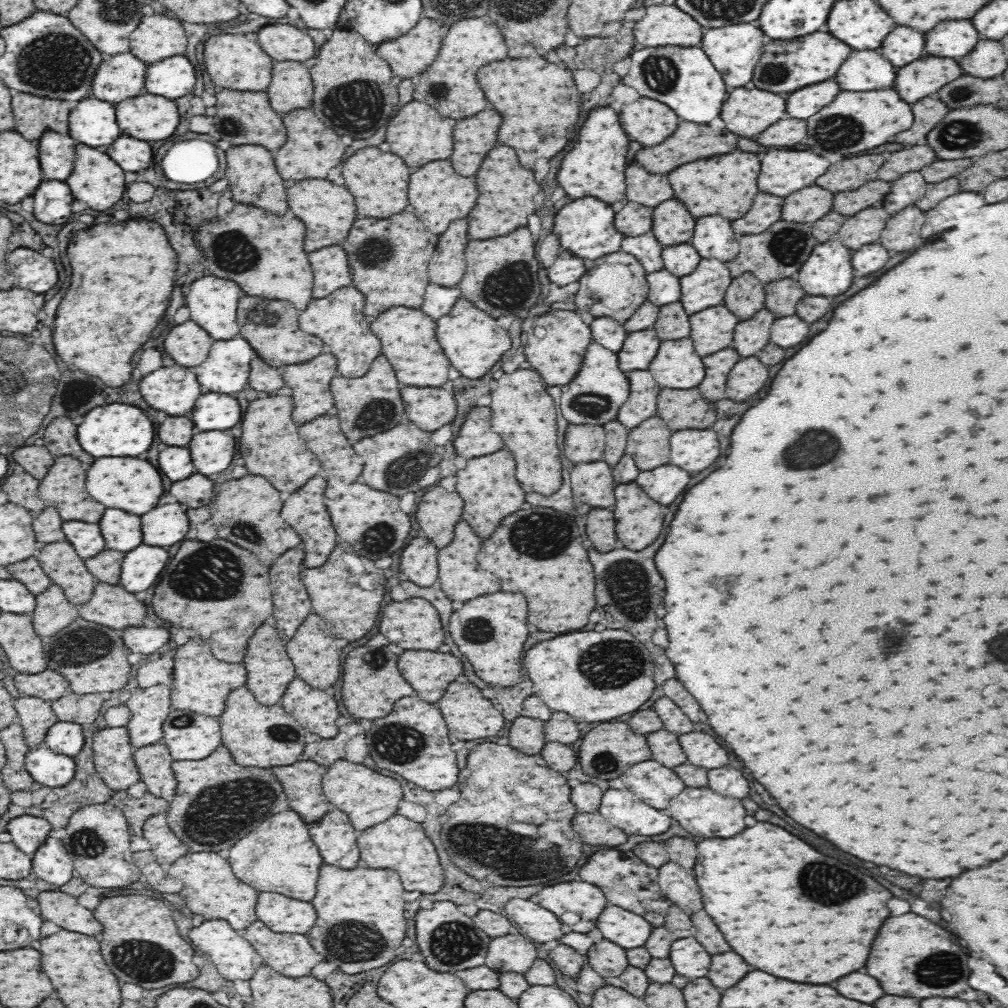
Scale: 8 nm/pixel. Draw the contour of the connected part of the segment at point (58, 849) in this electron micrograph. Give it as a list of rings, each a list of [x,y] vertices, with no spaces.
[[[51,835],[32,854],[32,875],[49,884],[63,886],[72,879],[74,861],[59,838]]]

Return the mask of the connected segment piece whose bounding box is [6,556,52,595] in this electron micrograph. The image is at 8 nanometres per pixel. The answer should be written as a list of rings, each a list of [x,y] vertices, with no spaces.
[[[34,556],[8,564],[6,570],[10,572],[12,579],[24,584],[33,595],[44,592],[52,584],[51,578],[44,572],[38,559]]]

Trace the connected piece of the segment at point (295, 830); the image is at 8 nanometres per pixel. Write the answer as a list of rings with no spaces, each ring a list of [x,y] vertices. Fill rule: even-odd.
[[[294,810],[274,814],[254,832],[244,836],[244,840],[238,840],[230,848],[227,861],[232,864],[234,874],[258,892],[276,892],[307,902],[316,896],[318,870],[322,866],[322,858],[308,836],[308,826],[300,820]]]

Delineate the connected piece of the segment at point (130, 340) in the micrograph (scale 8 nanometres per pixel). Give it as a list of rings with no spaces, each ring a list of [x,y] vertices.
[[[128,220],[116,226],[98,224],[76,232],[74,240],[68,244],[68,260],[72,262],[72,282],[56,312],[52,340],[54,350],[62,361],[66,364],[72,362],[88,376],[96,376],[112,388],[122,386],[132,378],[132,356],[140,350],[140,344],[150,338],[168,310],[178,264],[176,252],[170,248],[170,241],[162,226],[154,222]]]

